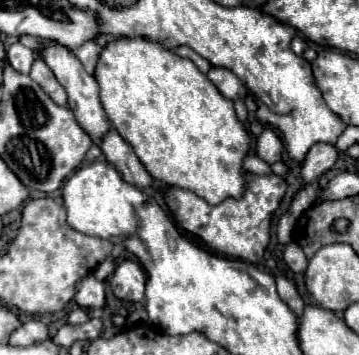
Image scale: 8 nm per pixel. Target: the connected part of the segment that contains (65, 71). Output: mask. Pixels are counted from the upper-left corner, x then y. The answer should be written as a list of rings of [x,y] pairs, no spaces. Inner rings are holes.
[[[48,42],[44,46],[44,50],[42,50],[42,58],[50,66],[50,70],[54,72],[56,80],[66,88],[66,92],[68,92],[68,108],[74,112],[76,122],[86,130],[86,134],[94,140],[94,144],[100,146],[102,136],[106,136],[106,132],[110,132],[112,126],[110,126],[110,118],[106,116],[102,104],[100,104],[100,98],[98,98],[98,82],[94,80],[92,74],[88,74],[84,70],[80,60],[66,46],[60,46],[56,42]]]

